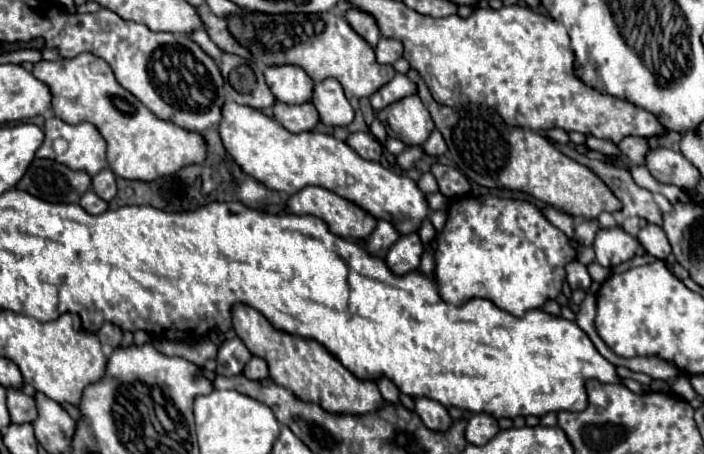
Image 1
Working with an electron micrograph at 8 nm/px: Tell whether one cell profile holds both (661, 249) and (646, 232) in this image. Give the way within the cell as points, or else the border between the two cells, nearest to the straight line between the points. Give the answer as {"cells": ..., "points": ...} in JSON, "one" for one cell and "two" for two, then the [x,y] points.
{"cells":"one","points":[[652,242]]}

